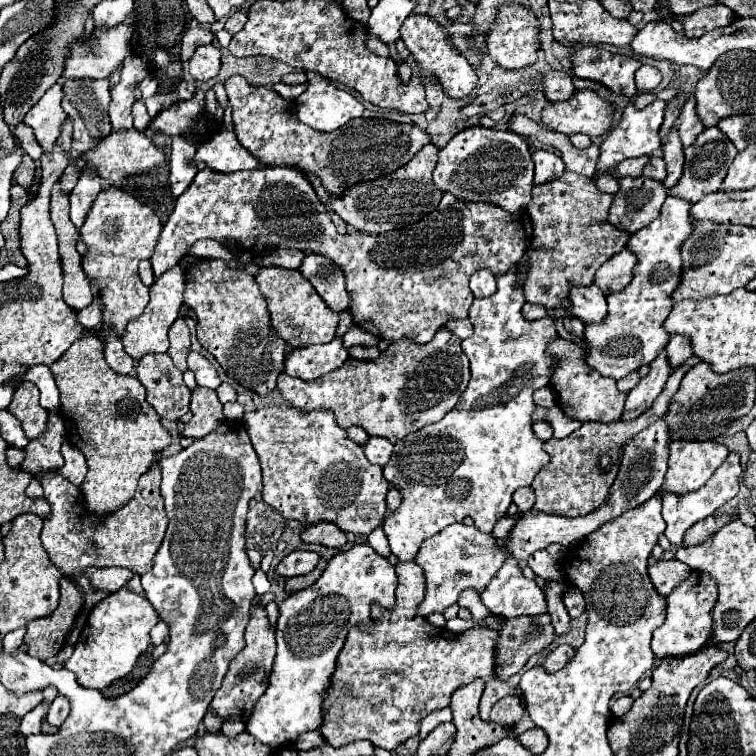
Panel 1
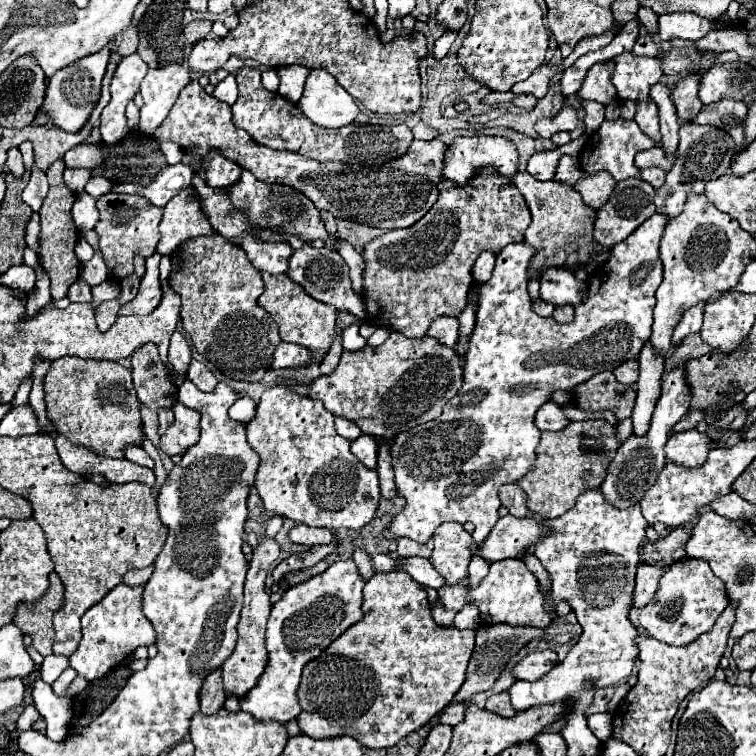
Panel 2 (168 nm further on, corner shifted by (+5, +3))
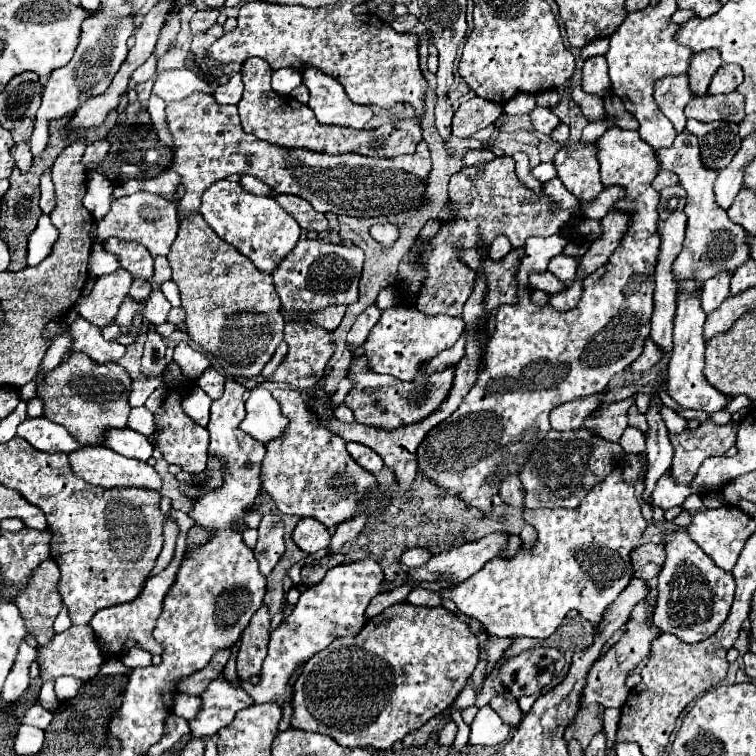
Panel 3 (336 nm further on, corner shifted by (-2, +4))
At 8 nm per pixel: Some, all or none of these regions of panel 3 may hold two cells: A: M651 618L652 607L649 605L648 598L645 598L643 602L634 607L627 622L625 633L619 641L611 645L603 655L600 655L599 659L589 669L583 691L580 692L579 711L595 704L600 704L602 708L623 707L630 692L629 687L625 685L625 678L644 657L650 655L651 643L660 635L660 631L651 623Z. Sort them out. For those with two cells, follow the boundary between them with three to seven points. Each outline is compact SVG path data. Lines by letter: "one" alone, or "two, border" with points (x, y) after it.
A: one

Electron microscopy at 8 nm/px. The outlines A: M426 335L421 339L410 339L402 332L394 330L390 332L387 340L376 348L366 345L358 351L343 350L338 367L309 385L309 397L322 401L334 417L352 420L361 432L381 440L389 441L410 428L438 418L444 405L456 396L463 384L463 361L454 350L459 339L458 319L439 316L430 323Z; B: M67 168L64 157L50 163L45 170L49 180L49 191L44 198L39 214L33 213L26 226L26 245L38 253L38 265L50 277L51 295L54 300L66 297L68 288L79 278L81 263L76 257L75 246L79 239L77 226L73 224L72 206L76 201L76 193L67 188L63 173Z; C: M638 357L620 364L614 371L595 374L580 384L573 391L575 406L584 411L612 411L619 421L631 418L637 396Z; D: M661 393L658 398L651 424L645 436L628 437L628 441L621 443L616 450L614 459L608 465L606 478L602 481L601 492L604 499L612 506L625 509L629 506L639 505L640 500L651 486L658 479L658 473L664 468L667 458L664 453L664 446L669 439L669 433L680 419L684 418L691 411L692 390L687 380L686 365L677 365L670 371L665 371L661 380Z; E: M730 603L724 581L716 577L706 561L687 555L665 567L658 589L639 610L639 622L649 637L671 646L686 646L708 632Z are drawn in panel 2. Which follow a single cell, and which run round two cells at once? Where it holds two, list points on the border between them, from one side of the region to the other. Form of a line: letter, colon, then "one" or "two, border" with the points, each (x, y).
A: two, border (427, 336), (433, 337), (443, 345), (453, 349)
B: two, border (39, 214), (39, 233), (38, 251)
C: two, border (613, 371), (614, 377), (620, 383), (634, 385)
D: one
E: one

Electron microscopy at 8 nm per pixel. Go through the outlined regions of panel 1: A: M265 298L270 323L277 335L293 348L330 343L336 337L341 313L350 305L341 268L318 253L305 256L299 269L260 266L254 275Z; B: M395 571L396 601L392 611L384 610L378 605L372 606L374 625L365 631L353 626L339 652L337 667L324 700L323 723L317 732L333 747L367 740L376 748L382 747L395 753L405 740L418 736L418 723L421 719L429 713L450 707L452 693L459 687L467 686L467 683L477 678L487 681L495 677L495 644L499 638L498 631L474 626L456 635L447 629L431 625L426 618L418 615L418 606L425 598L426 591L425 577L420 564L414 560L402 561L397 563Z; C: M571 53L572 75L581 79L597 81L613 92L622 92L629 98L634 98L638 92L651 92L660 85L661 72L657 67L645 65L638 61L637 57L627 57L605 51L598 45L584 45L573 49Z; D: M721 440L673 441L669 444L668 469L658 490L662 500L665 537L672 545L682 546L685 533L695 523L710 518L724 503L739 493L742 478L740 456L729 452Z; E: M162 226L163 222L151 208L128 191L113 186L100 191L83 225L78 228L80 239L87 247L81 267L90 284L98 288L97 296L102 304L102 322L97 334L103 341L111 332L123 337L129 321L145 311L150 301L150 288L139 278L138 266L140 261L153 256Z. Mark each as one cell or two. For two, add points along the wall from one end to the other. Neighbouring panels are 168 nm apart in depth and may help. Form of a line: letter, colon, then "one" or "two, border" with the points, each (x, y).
A: two, border (299, 269), (302, 276), (320, 297), (331, 308), (340, 313)
B: one
C: two, border (641, 63), (634, 73), (635, 88), (638, 91)
D: two, border (730, 454), (709, 478), (695, 490), (684, 494), (665, 493), (661, 496)
E: one

